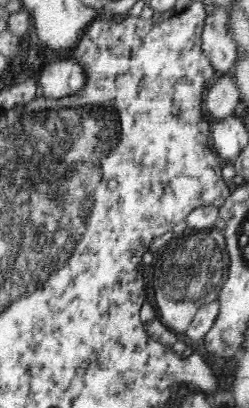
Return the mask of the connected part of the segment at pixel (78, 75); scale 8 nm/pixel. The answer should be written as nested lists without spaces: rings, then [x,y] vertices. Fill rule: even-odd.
[[[73,59],[42,64],[37,76],[38,93],[54,99],[77,94],[85,78],[85,67]]]

